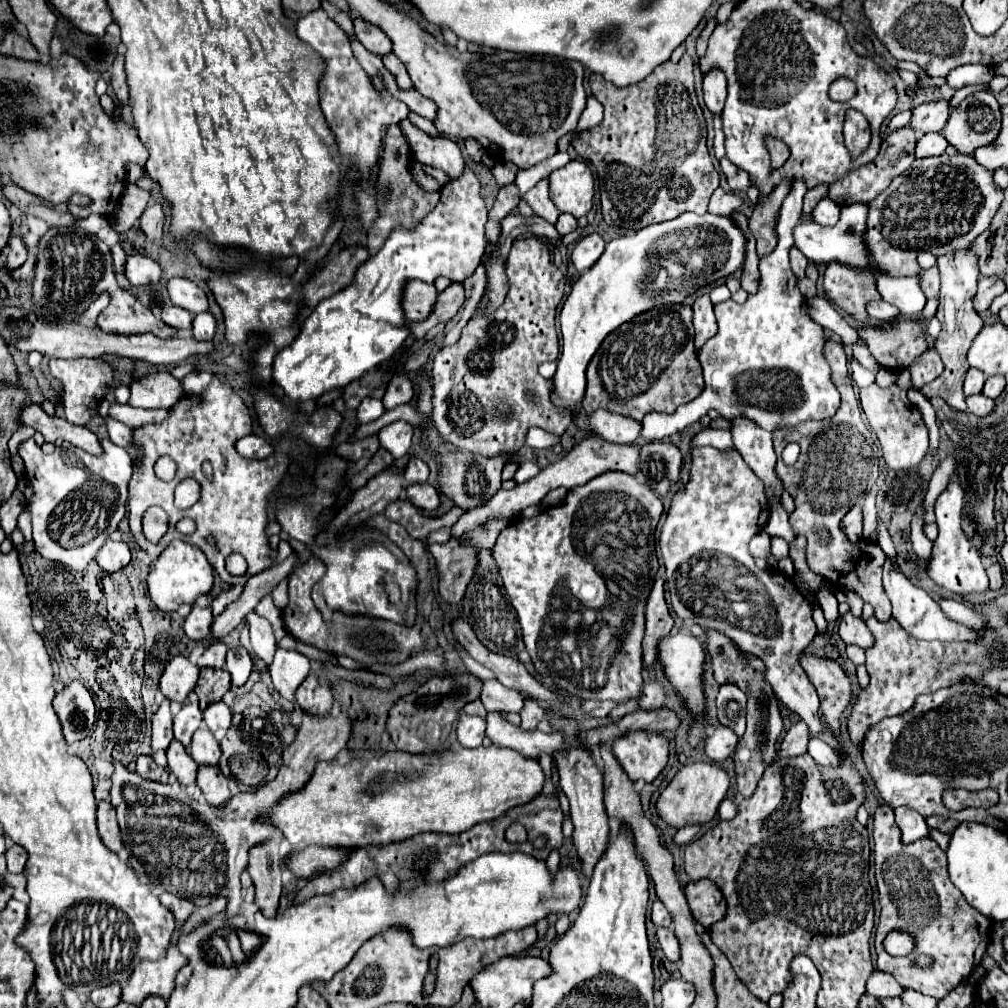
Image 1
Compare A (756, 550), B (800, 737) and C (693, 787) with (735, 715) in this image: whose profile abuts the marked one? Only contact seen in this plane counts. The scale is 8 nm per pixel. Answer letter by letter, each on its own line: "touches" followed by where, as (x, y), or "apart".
A: apart
B: apart
C: apart

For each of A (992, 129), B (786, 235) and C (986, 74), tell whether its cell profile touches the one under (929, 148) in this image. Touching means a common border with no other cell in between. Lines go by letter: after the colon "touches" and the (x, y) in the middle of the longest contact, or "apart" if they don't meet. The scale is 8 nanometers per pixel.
A: touches (944, 137)
B: apart
C: apart

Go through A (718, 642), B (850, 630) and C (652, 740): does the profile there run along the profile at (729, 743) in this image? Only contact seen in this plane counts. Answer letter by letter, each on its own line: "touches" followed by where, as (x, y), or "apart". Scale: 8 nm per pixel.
A: touches (736, 747)
B: apart
C: apart

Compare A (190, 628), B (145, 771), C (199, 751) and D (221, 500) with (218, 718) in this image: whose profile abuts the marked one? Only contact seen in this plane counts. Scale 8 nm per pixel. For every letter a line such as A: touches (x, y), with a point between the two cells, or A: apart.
A: apart
B: apart
C: touches (208, 727)
D: apart

